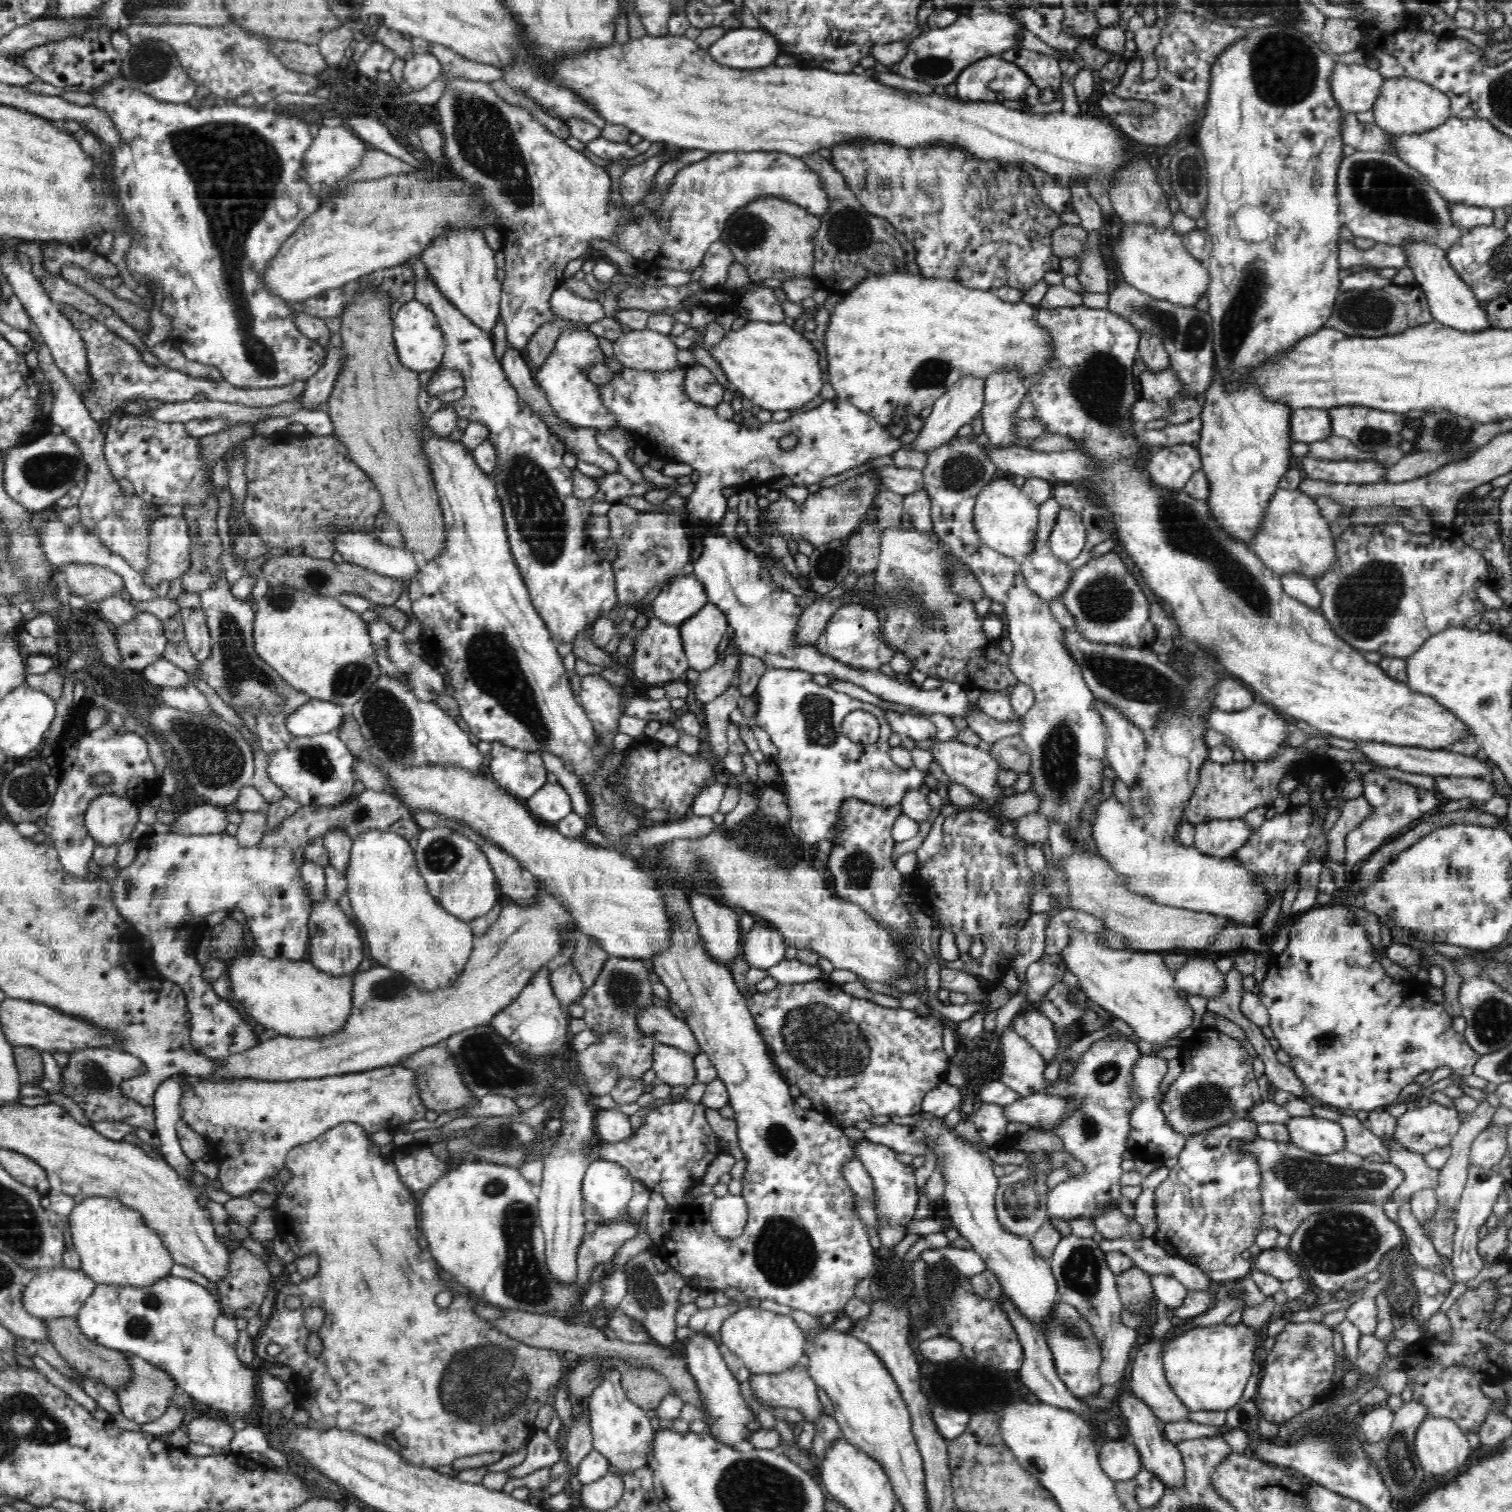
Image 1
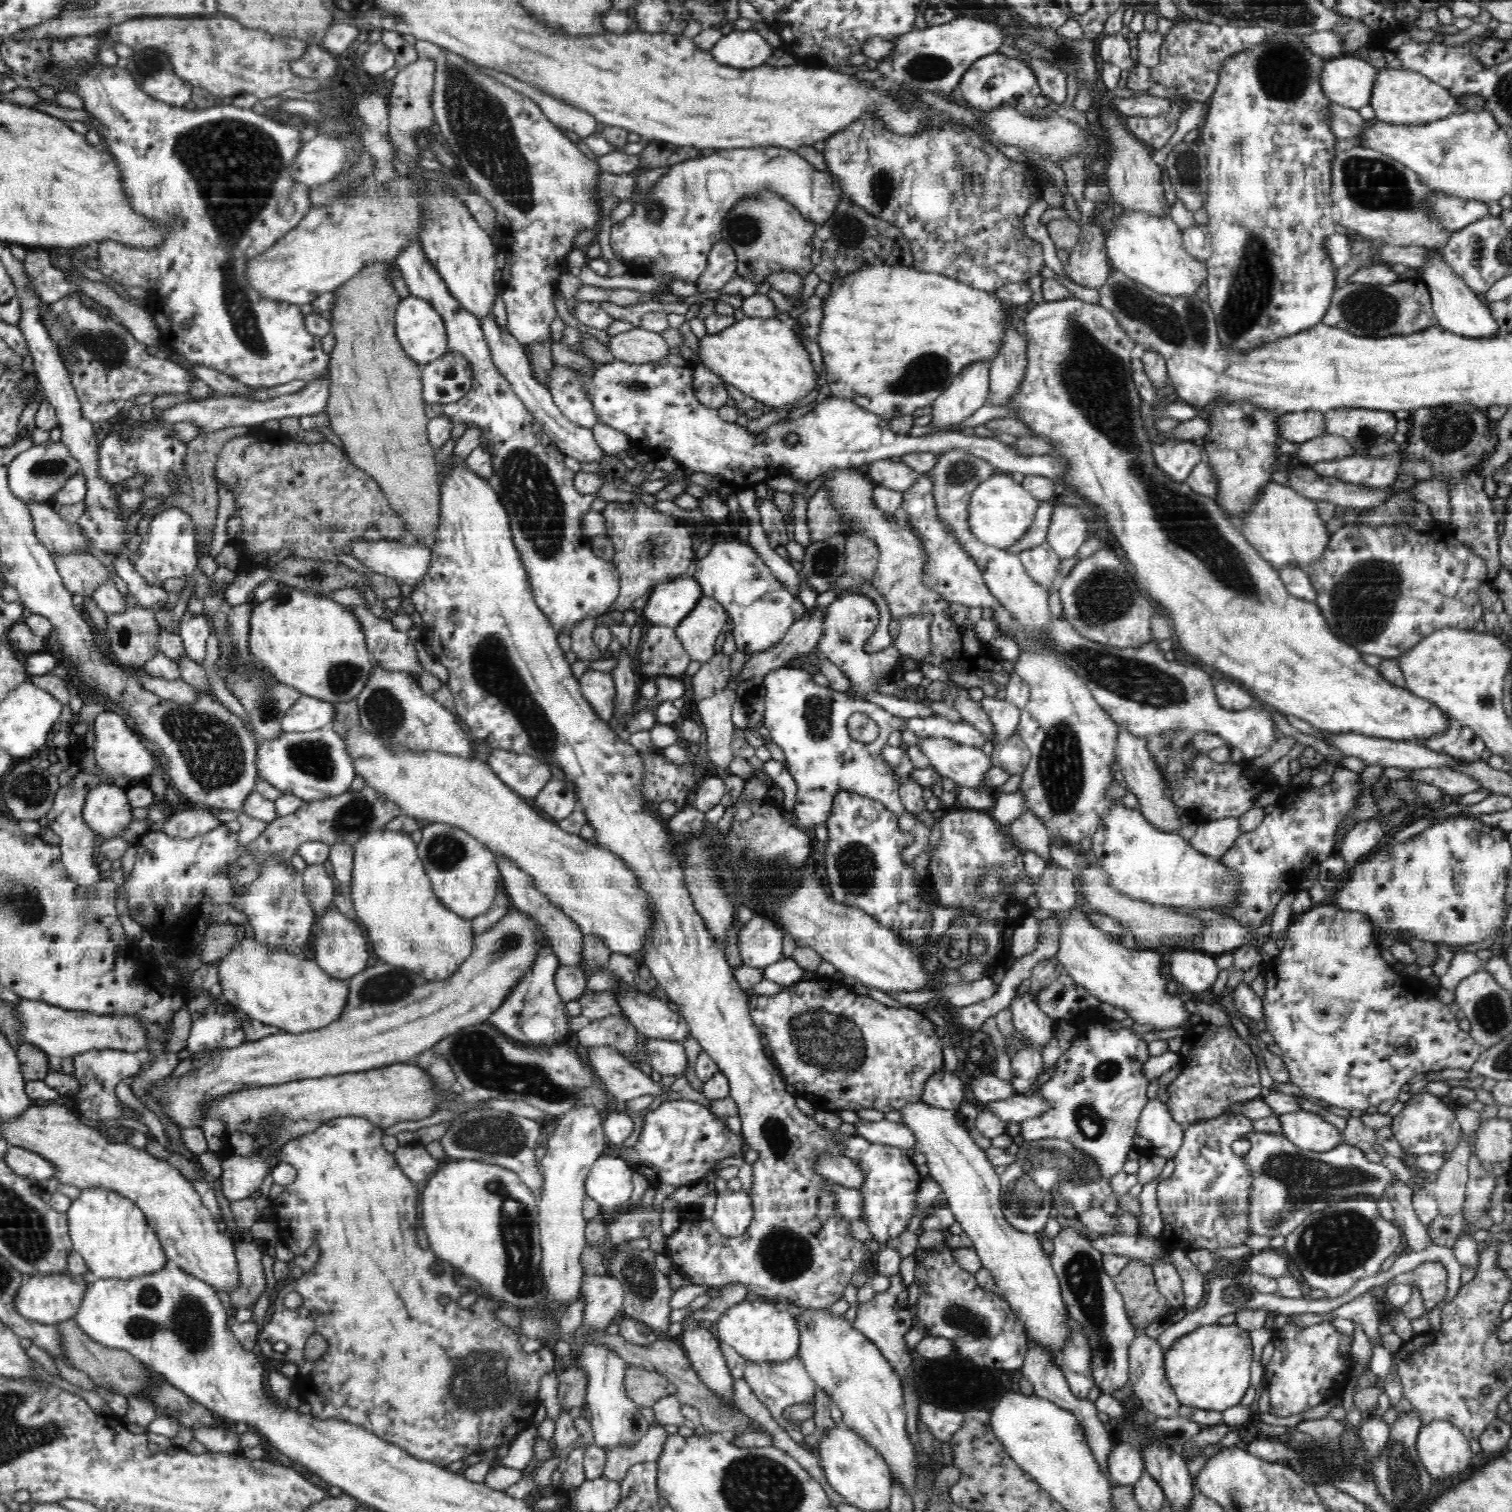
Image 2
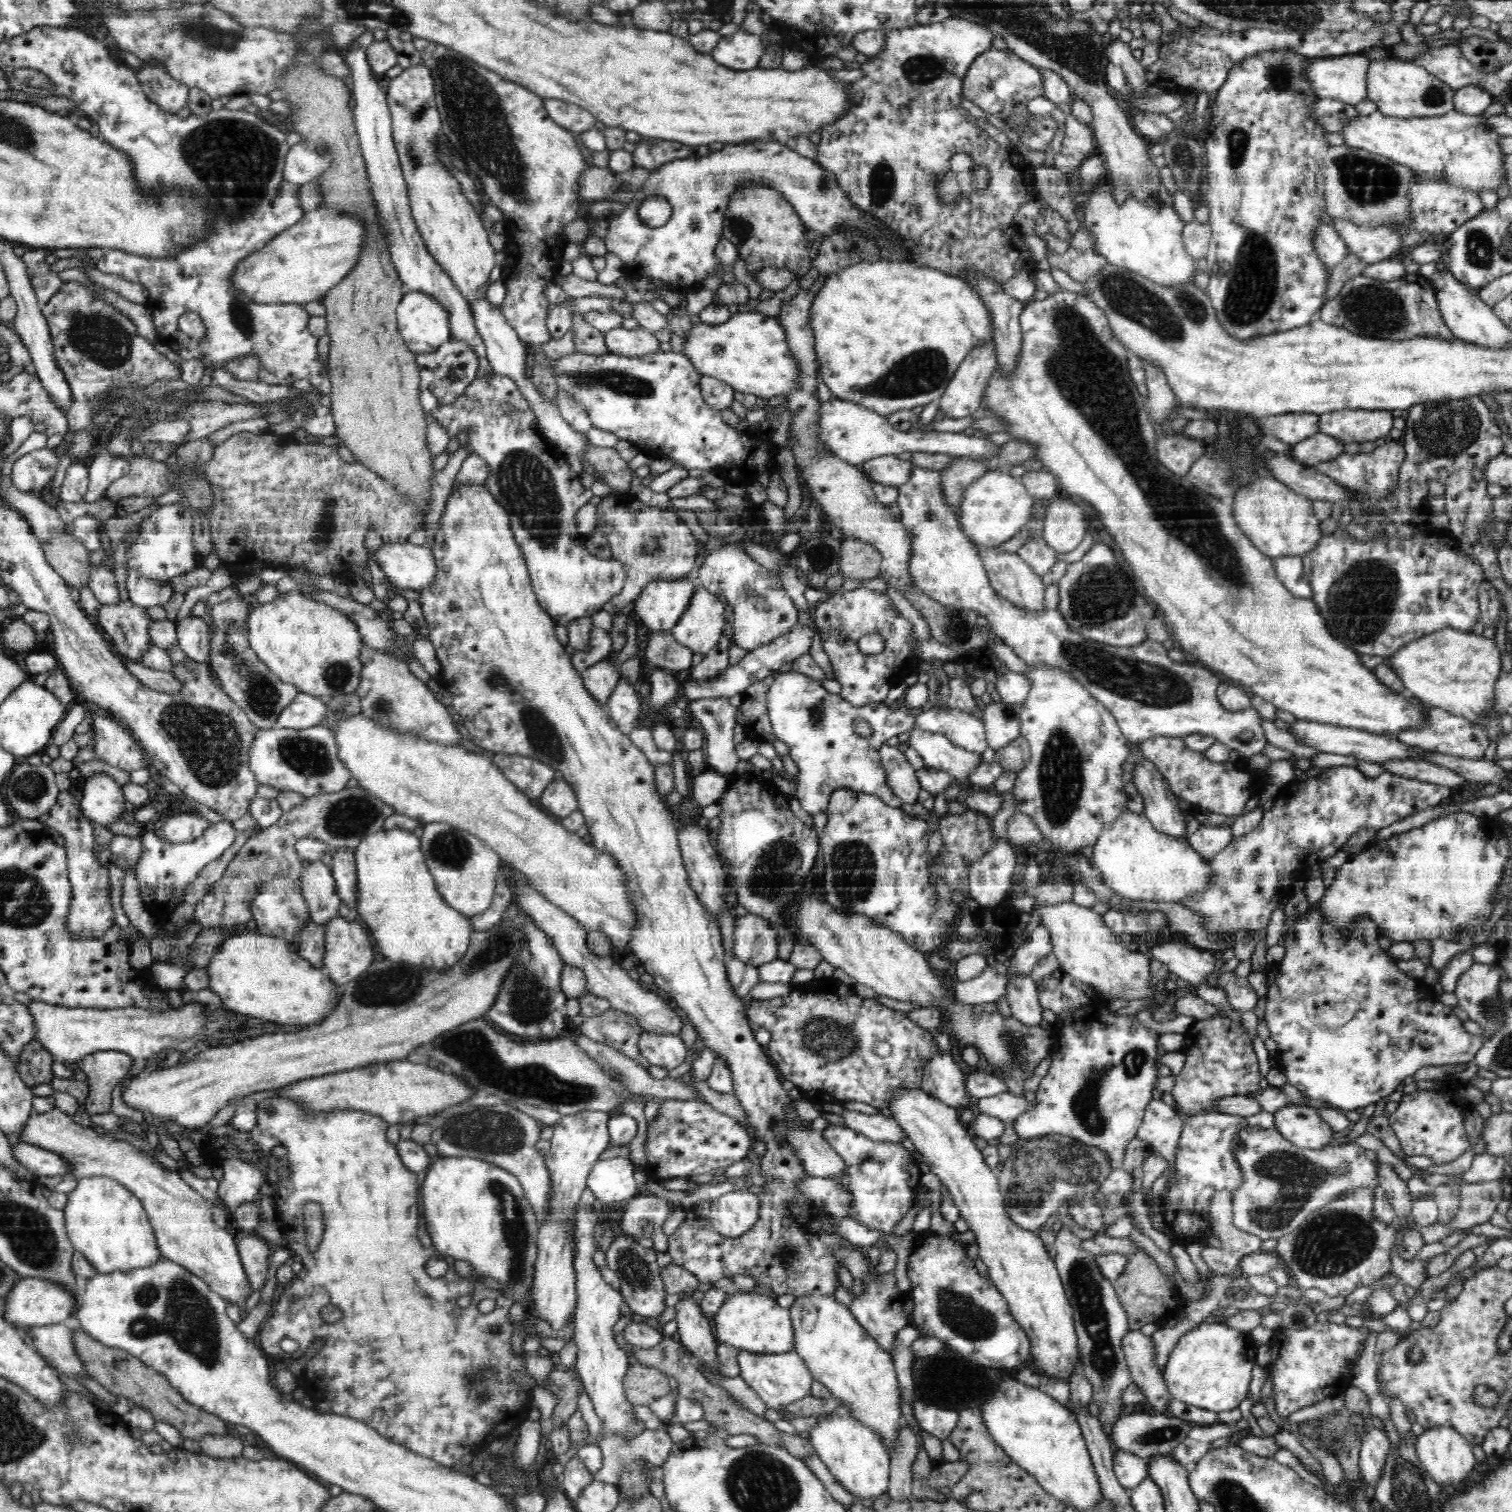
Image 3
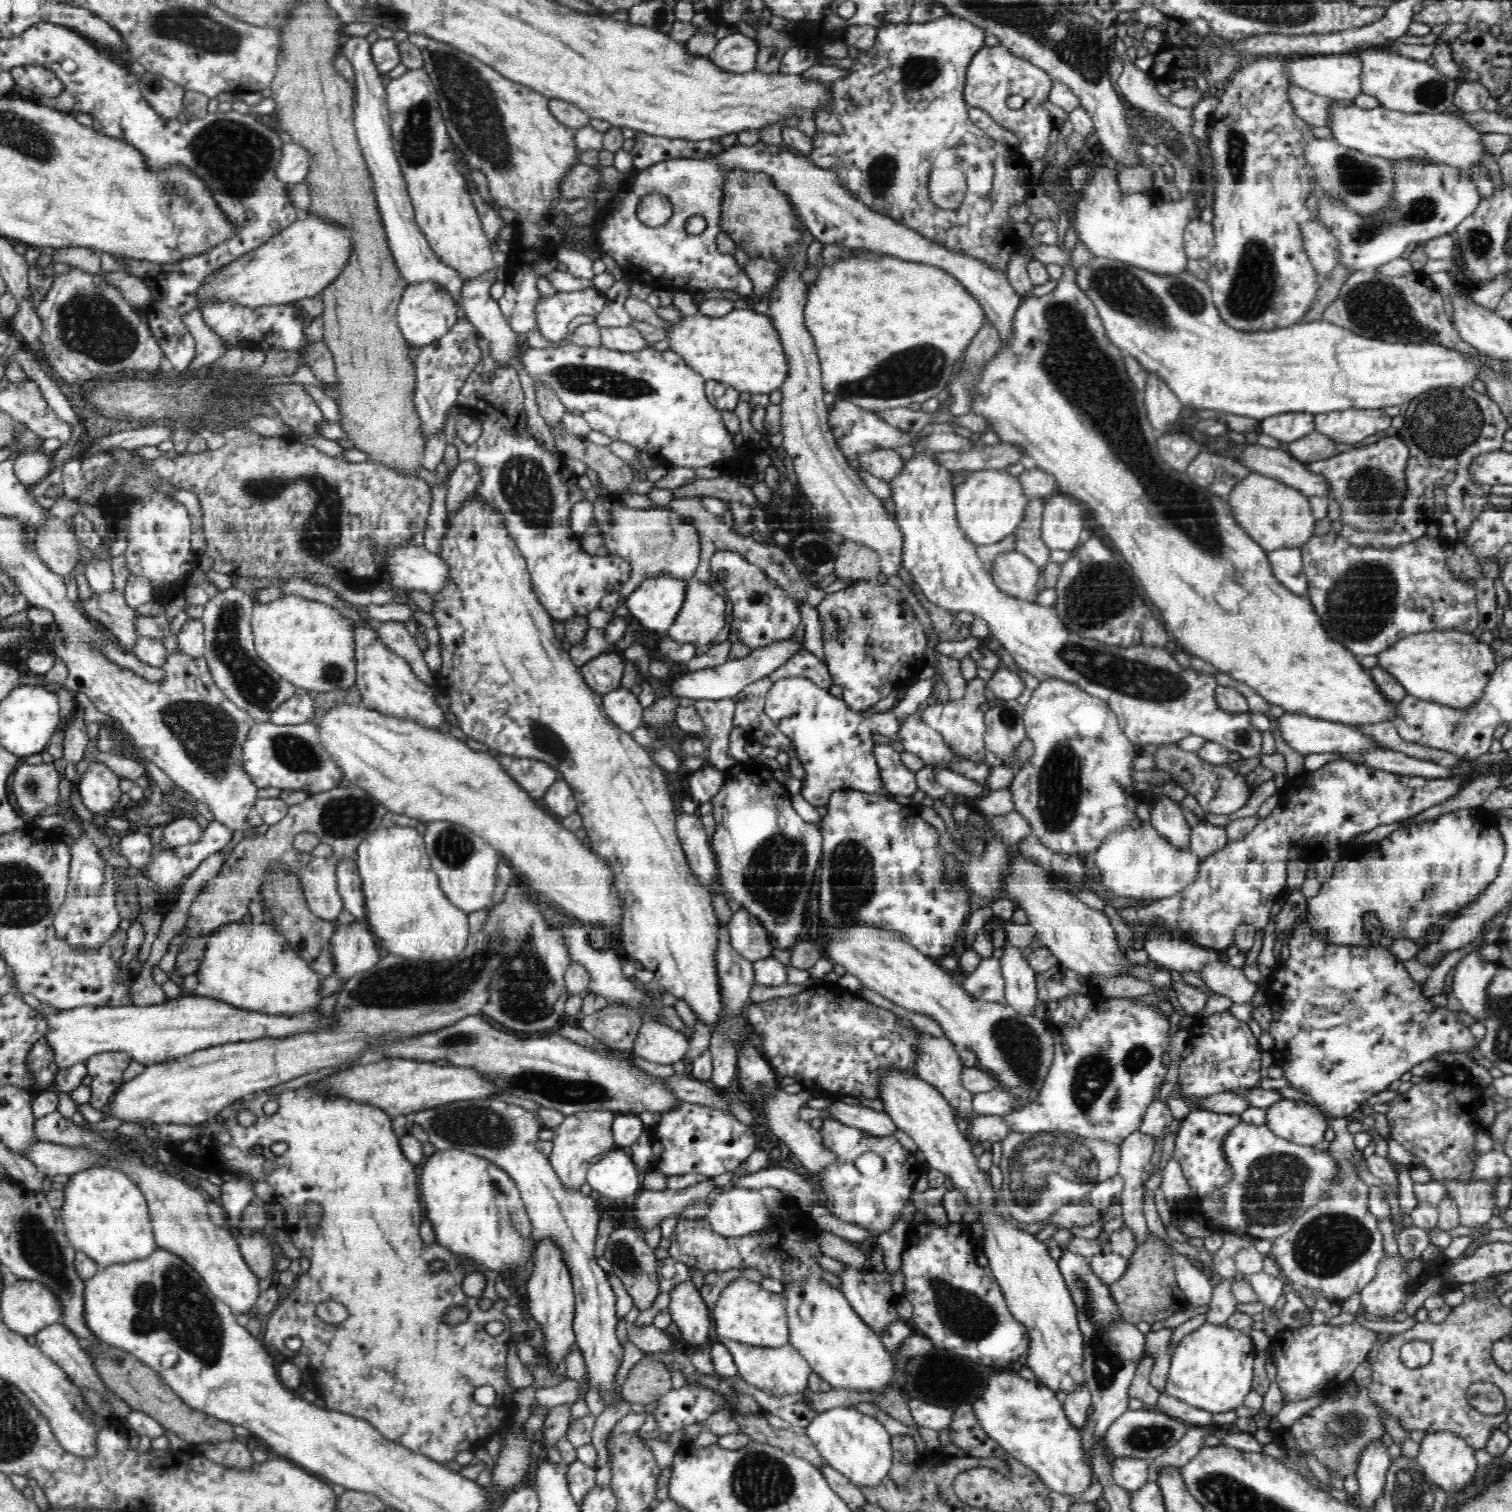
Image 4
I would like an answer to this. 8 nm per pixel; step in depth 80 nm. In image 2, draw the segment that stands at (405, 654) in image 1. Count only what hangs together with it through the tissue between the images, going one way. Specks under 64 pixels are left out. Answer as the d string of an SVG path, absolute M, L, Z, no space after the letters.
M364 606L356 608L348 607L348 609L356 615L356 619L358 619L358 622L362 626L362 631L366 636L366 644L374 662L377 662L384 670L399 670L400 672L407 672L412 677L415 677L419 689L422 690L424 694L432 695L443 685L438 677L422 667L416 648L410 643L408 632L396 630L388 619L376 617L370 609Z

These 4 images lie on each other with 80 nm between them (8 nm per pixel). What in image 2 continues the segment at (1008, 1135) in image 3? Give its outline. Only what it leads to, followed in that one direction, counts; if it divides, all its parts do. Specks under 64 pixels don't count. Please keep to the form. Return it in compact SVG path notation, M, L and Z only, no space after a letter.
M1036 1090L1026 1095L1015 1094L1008 1100L996 1100L985 1105L986 1112L996 1114L1007 1126L1010 1123L1020 1124L1030 1117L1038 1117L1048 1108Z

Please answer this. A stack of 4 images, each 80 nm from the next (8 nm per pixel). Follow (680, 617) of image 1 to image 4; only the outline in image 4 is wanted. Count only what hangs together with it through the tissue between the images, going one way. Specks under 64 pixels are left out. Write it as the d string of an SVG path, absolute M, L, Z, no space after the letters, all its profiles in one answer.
M672 576L650 577L624 602L630 614L650 631L670 629L682 608L685 581Z

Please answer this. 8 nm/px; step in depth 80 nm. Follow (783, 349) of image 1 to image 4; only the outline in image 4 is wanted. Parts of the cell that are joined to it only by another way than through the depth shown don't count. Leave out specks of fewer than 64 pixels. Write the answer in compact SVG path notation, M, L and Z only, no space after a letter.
M732 309L726 316L706 316L704 313L688 316L678 326L672 326L668 330L668 338L670 350L678 354L694 371L699 372L706 381L714 380L728 384L740 393L772 394L779 392L787 380L787 359L778 331L771 326L767 314L758 313L753 309Z

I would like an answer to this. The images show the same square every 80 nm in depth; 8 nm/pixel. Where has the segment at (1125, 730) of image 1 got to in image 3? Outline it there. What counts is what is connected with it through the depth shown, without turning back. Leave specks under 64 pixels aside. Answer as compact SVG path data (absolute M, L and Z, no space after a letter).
M1129 742L1129 760L1127 760L1127 764L1134 777L1133 786L1136 786L1136 790L1142 796L1144 803L1143 815L1153 824L1154 829L1157 832L1167 834L1167 836L1185 838L1187 840L1186 823L1184 822L1185 812L1178 805L1178 799L1170 790L1164 775L1160 773L1152 761L1144 758L1142 751L1140 751L1139 743Z

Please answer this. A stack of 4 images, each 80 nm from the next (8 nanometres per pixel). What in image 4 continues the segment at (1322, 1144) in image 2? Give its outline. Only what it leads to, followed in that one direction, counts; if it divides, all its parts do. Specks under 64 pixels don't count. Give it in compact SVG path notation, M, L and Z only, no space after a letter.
M1280 1097L1266 1112L1265 1124L1276 1136L1311 1147L1325 1139L1329 1124L1310 1103Z

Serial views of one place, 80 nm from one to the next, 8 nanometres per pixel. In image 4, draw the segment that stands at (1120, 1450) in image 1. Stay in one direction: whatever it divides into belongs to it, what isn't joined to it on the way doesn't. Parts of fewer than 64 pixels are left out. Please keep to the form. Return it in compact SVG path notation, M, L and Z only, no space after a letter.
M1115 1458L1112 1464L1112 1477L1123 1489L1135 1491L1148 1482L1149 1463L1146 1460Z

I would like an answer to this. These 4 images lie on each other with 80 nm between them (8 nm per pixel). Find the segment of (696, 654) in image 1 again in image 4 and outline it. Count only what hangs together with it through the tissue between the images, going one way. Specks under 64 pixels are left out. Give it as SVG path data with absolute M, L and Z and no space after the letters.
M695 577L684 581L685 592L682 608L679 609L674 624L670 626L669 638L682 643L696 644L706 649L712 645L712 641L716 640L724 628L725 607L728 604L722 595L718 595L709 585Z

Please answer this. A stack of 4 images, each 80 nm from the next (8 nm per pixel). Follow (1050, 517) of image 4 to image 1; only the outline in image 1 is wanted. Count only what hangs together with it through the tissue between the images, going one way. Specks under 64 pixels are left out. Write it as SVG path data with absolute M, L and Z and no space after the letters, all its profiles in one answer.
M1061 508L1048 540L1051 551L1060 559L1074 560L1085 549L1086 527L1081 516L1069 508Z

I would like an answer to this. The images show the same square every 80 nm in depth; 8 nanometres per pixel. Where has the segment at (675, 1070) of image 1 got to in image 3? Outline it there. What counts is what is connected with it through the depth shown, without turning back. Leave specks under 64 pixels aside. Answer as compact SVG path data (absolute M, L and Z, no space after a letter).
M642 1032L638 1038L638 1050L650 1064L668 1071L678 1068L688 1055L680 1034L668 1032Z

